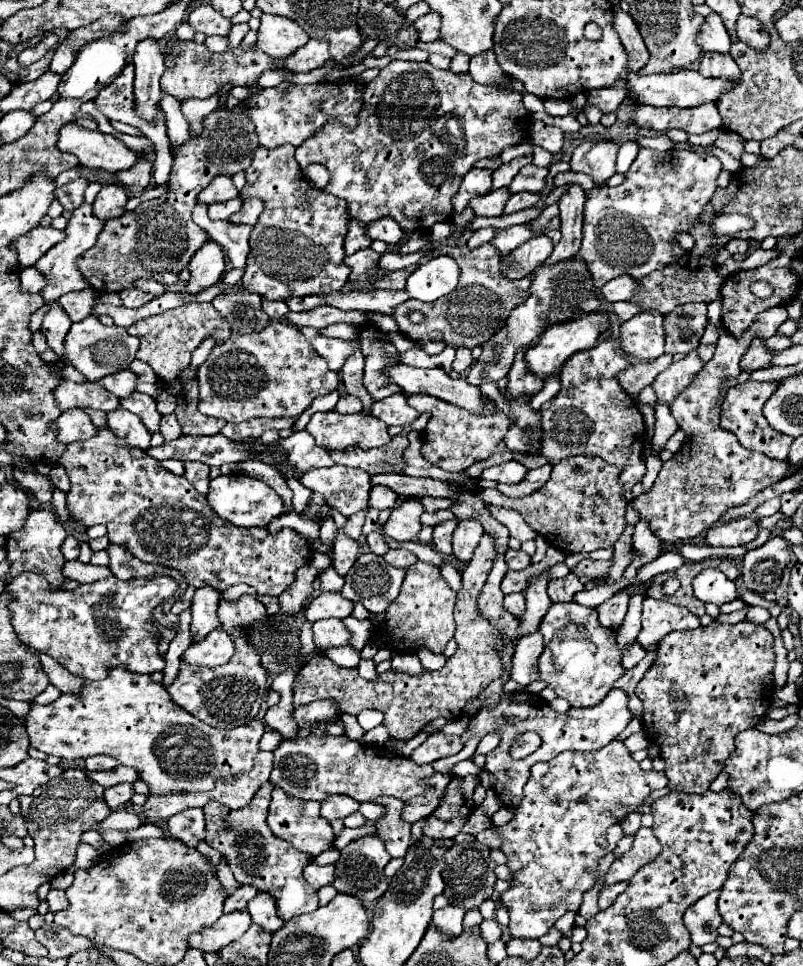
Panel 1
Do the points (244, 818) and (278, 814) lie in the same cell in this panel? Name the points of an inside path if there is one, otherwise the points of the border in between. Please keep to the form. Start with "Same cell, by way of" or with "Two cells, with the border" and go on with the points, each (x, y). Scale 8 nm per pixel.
Two cells, with the border (274, 786), (267, 817), (270, 830), (278, 838), (291, 843), (295, 849), (308, 854)

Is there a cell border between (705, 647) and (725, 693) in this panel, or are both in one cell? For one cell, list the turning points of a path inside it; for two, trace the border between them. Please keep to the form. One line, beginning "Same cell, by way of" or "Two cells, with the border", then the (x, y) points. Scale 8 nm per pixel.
Same cell, by way of (725, 663), (733, 679), (733, 690)

